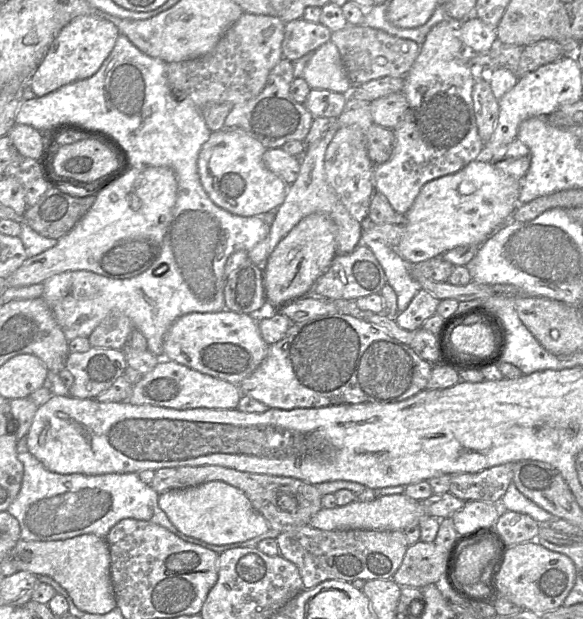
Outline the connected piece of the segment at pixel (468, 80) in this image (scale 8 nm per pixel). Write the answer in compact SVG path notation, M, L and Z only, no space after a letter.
M448 18L436 24L427 34L420 47L420 53L404 77L402 93L408 102L407 110L393 129L395 147L389 160L375 164L374 182L376 191L383 194L394 210L405 215L412 207L422 186L439 177L453 174L477 159L483 141L479 136L472 91L477 73L467 64L463 43L458 34L458 23Z

